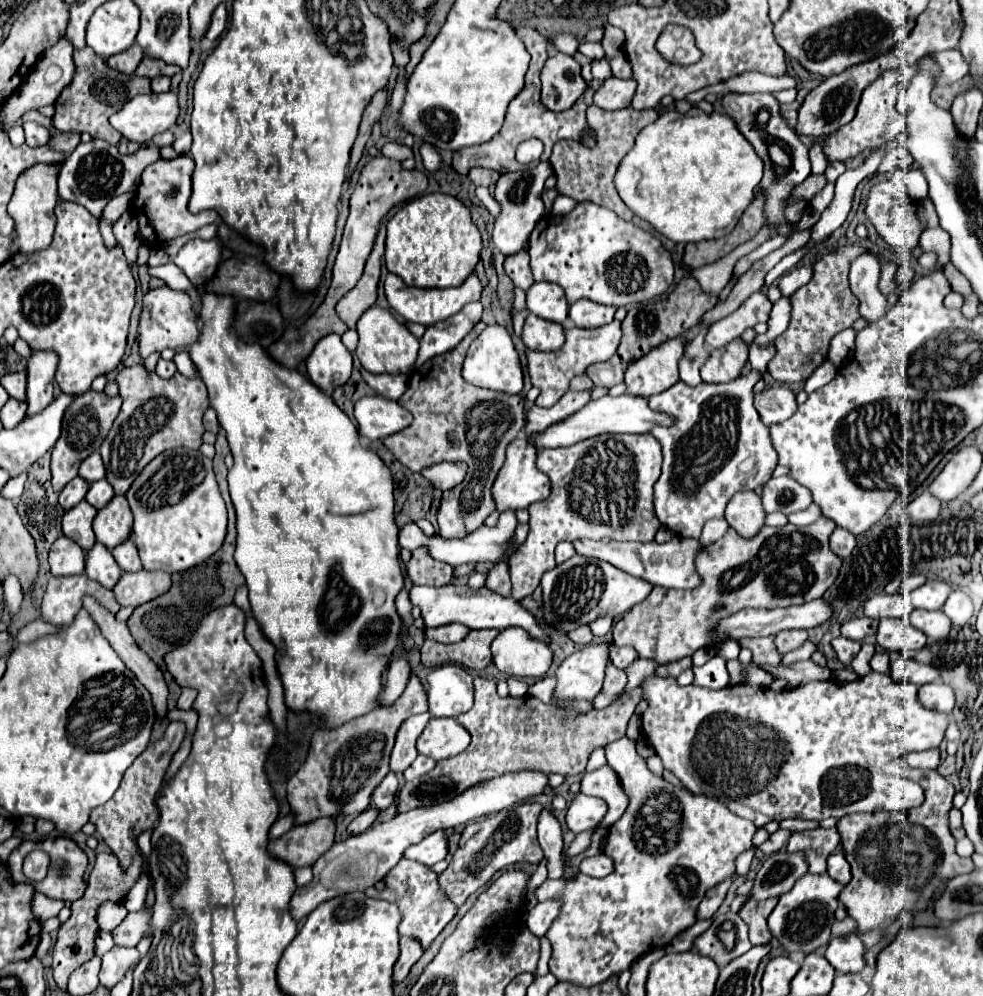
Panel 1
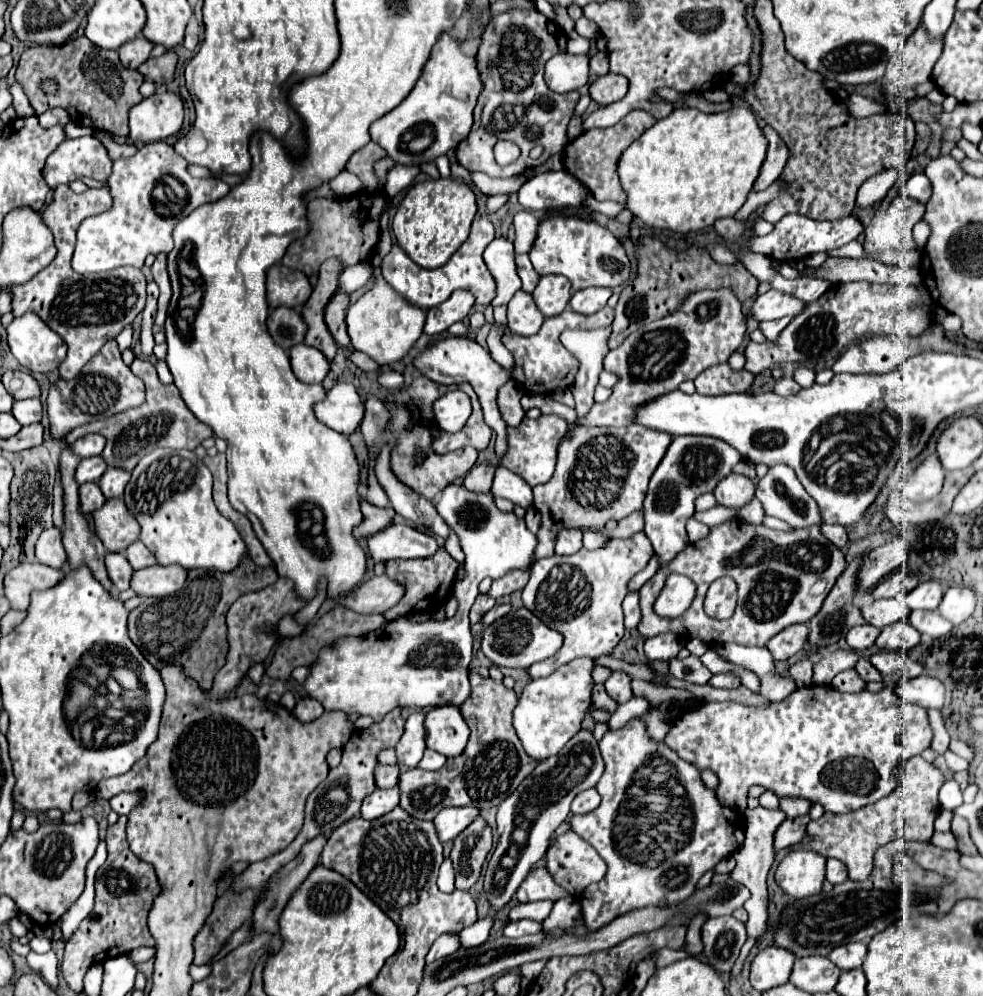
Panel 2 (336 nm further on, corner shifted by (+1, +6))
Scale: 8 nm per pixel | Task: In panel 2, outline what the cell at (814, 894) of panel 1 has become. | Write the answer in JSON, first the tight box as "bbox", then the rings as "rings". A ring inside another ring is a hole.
{"bbox":[774,849,826,899],"rings":[[[796,849],[780,861],[774,879],[786,895],[792,895],[794,899],[810,897],[822,891],[824,865],[826,857],[814,851]]]}

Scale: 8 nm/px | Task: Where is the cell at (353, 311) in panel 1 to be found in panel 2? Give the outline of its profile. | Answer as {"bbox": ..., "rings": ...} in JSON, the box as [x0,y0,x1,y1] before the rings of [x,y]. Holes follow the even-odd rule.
{"bbox":[324,293,354,353],"rings":[[[336,293],[330,303],[326,305],[326,311],[324,311],[324,321],[330,329],[330,335],[334,337],[336,345],[342,347],[342,349],[348,349],[350,353],[354,351],[352,343],[350,343],[350,337],[346,333],[346,309],[348,309],[348,295],[340,295]]]}

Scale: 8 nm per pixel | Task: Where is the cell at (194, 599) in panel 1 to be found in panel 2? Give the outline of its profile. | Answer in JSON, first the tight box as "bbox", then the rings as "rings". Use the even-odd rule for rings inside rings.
{"bbox":[130,557,278,691],"rings":[[[248,557],[238,569],[234,569],[234,573],[218,573],[214,569],[192,569],[188,571],[188,579],[182,591],[162,599],[142,599],[142,605],[130,611],[130,639],[140,647],[142,655],[156,669],[178,663],[188,677],[198,681],[202,689],[210,691],[214,675],[226,663],[228,641],[224,619],[228,603],[232,605],[234,599],[240,597],[240,587],[244,587],[244,593],[252,593],[272,585],[276,579],[278,577],[274,577],[274,567],[258,567]]]}

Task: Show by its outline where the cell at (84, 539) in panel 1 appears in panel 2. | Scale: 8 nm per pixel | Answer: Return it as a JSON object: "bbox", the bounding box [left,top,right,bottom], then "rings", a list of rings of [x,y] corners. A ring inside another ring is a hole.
{"bbox":[80,483,106,513],"rings":[[[84,483],[80,485],[80,505],[84,513],[94,513],[104,505],[106,497],[102,495],[100,487],[96,483]]]}

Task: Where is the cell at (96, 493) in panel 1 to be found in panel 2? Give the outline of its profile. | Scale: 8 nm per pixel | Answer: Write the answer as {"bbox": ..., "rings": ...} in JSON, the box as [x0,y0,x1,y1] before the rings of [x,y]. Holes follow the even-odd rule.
{"bbox":[98,469,130,499],"rings":[[[108,469],[102,479],[98,481],[102,493],[106,499],[112,499],[112,497],[122,497],[124,493],[124,487],[126,483],[130,481],[130,471],[126,469]]]}

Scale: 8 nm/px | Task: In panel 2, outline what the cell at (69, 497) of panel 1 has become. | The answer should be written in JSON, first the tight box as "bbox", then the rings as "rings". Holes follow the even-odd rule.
{"bbox":[76,455,106,485],"rings":[[[100,455],[82,459],[76,469],[76,481],[80,485],[88,483],[88,481],[98,481],[104,475],[104,471],[106,471],[106,461]]]}

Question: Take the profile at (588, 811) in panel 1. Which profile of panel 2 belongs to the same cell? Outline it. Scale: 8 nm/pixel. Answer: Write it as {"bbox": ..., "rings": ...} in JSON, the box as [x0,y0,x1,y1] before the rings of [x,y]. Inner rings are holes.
{"bbox":[572,789,600,815],"rings":[[[588,789],[588,791],[582,791],[582,793],[576,795],[576,799],[572,801],[572,813],[574,815],[578,815],[578,813],[590,813],[598,805],[600,805],[598,791],[596,789]]]}

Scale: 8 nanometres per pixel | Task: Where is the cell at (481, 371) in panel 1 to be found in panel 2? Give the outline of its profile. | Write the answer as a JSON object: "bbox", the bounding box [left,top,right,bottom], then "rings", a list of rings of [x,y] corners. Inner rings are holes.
{"bbox":[412,335,510,461],"rings":[[[454,335],[430,343],[424,351],[420,351],[414,357],[412,363],[424,377],[428,377],[428,379],[432,379],[436,383],[442,383],[442,385],[470,383],[472,385],[472,389],[476,391],[478,401],[482,405],[486,423],[496,431],[496,447],[494,447],[494,451],[496,451],[496,459],[500,461],[508,451],[508,441],[506,441],[506,423],[504,423],[504,419],[502,419],[502,415],[498,411],[498,405],[496,405],[496,393],[510,379],[508,373],[474,339],[470,339],[470,337],[454,337]]]}

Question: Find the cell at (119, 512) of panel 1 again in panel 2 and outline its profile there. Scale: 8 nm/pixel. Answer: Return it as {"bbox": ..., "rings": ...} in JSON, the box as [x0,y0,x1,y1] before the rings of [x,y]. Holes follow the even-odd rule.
{"bbox":[94,499,140,553],"rings":[[[108,499],[98,511],[94,511],[94,527],[106,551],[112,553],[122,553],[140,535],[140,525],[122,499]]]}

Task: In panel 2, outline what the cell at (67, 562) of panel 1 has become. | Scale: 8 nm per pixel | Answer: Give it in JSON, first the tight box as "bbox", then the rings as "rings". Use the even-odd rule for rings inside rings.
{"bbox":[36,527,66,569],"rings":[[[56,527],[44,529],[36,541],[36,559],[42,565],[60,569],[66,563],[66,551],[62,545],[62,533]]]}

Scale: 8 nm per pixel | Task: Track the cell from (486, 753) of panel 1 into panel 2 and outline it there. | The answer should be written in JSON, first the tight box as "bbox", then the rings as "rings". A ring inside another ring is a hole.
{"bbox":[400,673,536,821],"rings":[[[470,673],[470,697],[460,705],[460,711],[472,731],[466,749],[460,755],[450,757],[438,771],[424,771],[416,767],[402,773],[400,807],[412,817],[432,821],[444,807],[474,805],[478,809],[490,809],[500,805],[500,801],[506,799],[536,767],[536,761],[524,753],[512,727],[516,701],[516,693],[506,689],[502,681]]]}

